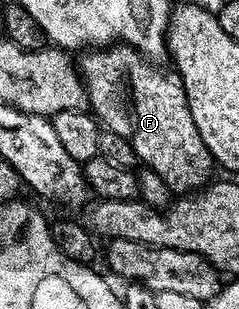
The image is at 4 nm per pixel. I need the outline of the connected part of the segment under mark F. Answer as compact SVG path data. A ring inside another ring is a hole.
M122 42L104 47L102 50L88 51L87 54L83 64L81 60L81 75L83 83L87 86L89 104L94 115L108 129L127 139L138 156L138 163L161 174L161 178L165 178L165 182L172 190L179 188L187 188L183 190L202 189L212 179L213 159L210 150L207 149L201 138L197 122L193 120L193 114L189 108L187 95L178 71L166 72L165 69L158 68L155 65L158 63L152 62L144 56L138 48L132 48L130 44Z

